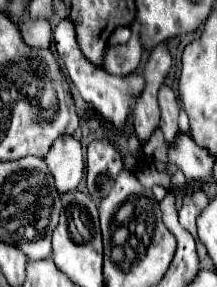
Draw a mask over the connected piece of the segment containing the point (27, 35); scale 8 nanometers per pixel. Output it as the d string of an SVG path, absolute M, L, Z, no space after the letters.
M28 18L28 20L20 20L18 24L20 32L22 32L22 38L28 46L34 46L34 48L50 48L50 40L52 40L52 28L46 20L42 18Z

